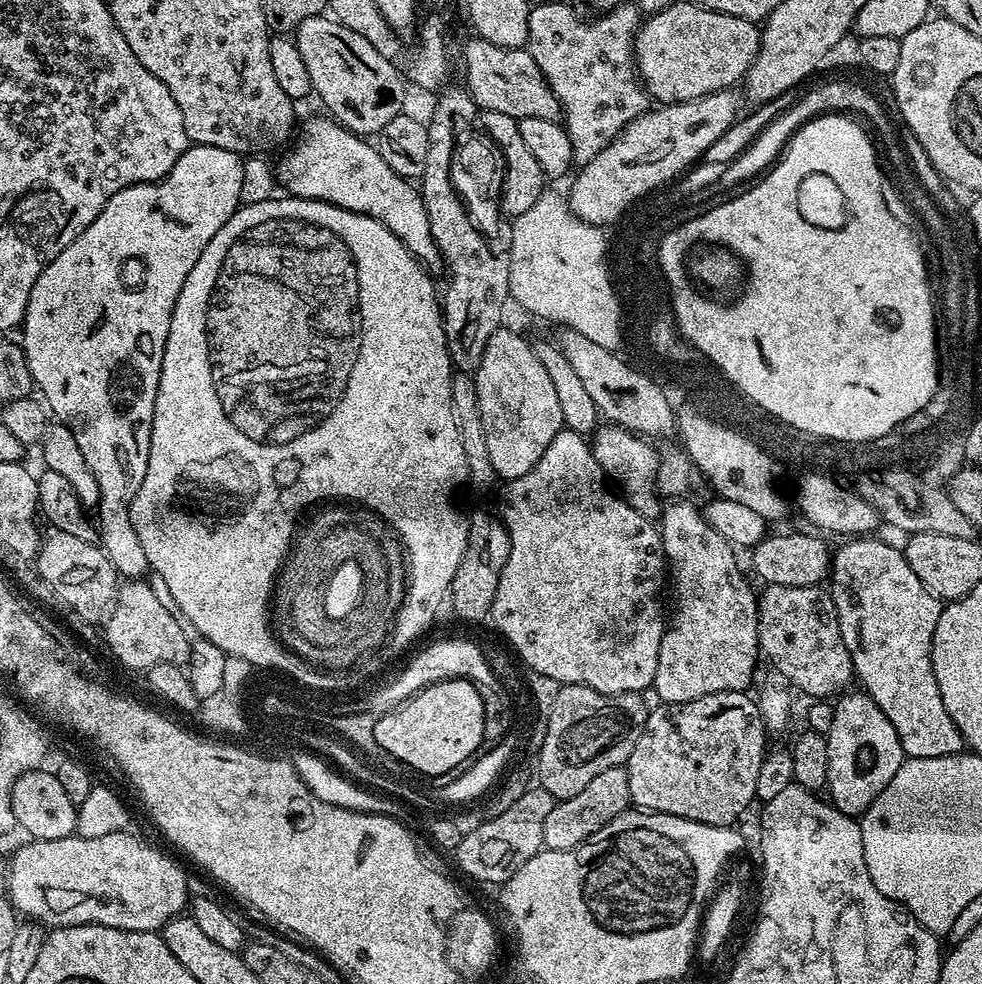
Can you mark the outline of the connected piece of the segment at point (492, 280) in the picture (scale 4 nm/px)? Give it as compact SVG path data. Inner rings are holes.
M451 86L445 87L443 91L439 93L440 98L437 100L430 118L428 117L427 121L427 138L429 139L429 152L426 154L425 161L425 169L421 177L418 180L418 187L420 189L420 194L423 198L424 209L426 210L427 220L430 222L430 232L431 236L435 240L435 244L438 246L441 254L441 259L443 265L446 267L446 272L448 268L448 289L443 289L442 292L442 315L444 317L444 333L446 334L446 338L448 339L448 353L450 354L450 358L452 359L452 366L456 372L466 372L469 374L475 373L476 368L482 362L482 354L486 350L486 342L490 338L490 334L494 334L500 327L502 327L502 321L500 320L504 316L504 303L509 303L510 300L510 290L509 290L509 268L508 263L505 259L500 258L497 260L495 254L492 252L491 248L488 246L489 241L482 233L478 230L478 227L473 223L467 209L466 205L464 205L464 201L462 201L460 195L455 190L455 186L453 186L453 182L451 180L451 158L453 154L454 141L456 139L457 134L457 124L456 118L464 111L471 110L475 111L477 109L476 104L473 101L472 95L469 94L467 90L463 87L460 88L451 88Z

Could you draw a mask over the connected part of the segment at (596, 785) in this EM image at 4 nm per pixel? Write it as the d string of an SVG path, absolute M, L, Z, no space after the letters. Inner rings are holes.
M627 767L602 770L590 782L586 782L583 790L578 790L565 800L556 800L546 818L546 826L542 830L542 842L547 850L570 850L589 840L606 822L618 818L618 814L629 811L632 799L630 798L630 778Z

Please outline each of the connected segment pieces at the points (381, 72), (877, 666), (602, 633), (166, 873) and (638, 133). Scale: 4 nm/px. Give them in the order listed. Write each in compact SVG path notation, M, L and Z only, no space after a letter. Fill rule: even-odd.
M321 14L299 24L294 41L309 74L311 91L320 95L324 110L348 131L364 138L374 136L392 118L401 115L405 77L362 34L354 34L354 30L346 30L335 18Z
M852 538L837 551L830 569L830 591L838 614L838 626L846 650L850 650L852 670L859 687L868 693L870 699L890 718L890 726L902 742L902 750L908 758L942 758L958 756L966 745L958 726L946 714L942 706L942 694L938 694L938 682L934 678L932 665L932 639L934 626L938 626L942 601L910 570L903 551L876 538Z
M561 428L558 434L554 434L554 440L550 442L550 446L546 446L546 450L542 453L542 458L538 458L538 462L526 474L522 474L518 478L507 481L503 485L504 493L500 496L500 512L499 519L504 521L504 532L510 538L510 554L503 557L504 568L500 572L498 578L498 590L494 594L494 602L492 603L491 623L496 623L496 628L512 643L512 648L525 660L531 671L538 674L546 674L546 678L554 678L560 685L562 684L581 684L582 686L590 686L594 690L598 690L602 694L626 694L627 692L641 692L644 688L652 686L654 682L654 674L658 670L658 650L662 646L662 638L666 627L666 604L660 601L660 595L666 592L666 561L664 559L664 544L660 541L659 527L653 521L646 519L642 514L638 514L638 510L634 510L606 483L604 471L598 466L598 462L592 453L591 443L581 433L570 430L569 428Z
M131 831L115 832L114 834L102 834L102 838L82 838L75 834L57 840L34 840L29 839L12 858L7 861L8 866L8 891L7 899L11 900L12 907L21 917L32 922L39 922L49 929L65 928L66 926L78 926L79 924L97 924L98 926L110 926L127 932L155 932L163 929L169 920L181 915L189 907L190 891L188 892L188 880L184 872L164 852L151 848L144 840L131 836Z
M725 90L682 104L665 104L643 112L630 122L590 162L575 173L576 181L566 192L570 210L587 224L612 226L629 211L635 200L651 194L655 188L683 177L703 157L704 152L738 119L741 97Z

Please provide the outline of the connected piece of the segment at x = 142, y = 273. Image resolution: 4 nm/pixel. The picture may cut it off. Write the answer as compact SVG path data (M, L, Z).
M205 144L189 146L182 154L182 158L174 162L174 166L161 180L155 180L153 184L135 184L118 190L118 194L114 194L114 198L106 202L98 218L94 218L94 222L90 222L90 226L86 226L86 230L82 230L82 234L78 234L78 238L74 238L74 242L70 242L70 246L66 246L66 250L62 250L62 254L58 254L58 258L54 258L54 262L46 266L46 270L42 270L42 274L38 274L38 282L34 282L34 290L30 290L30 302L22 325L22 333L24 332L22 347L26 354L26 362L30 366L32 383L38 392L41 392L39 395L47 411L59 423L65 424L70 434L74 434L78 447L82 449L82 455L86 458L88 468L94 474L94 482L98 482L98 494L100 495L98 540L101 545L138 545L138 534L132 525L131 506L133 498L138 494L138 486L142 486L142 478L146 478L146 466L150 458L152 423L154 422L154 402L162 374L162 354L166 350L166 338L170 334L170 318L174 310L174 302L178 302L178 294L182 286L186 286L186 278L190 278L190 270L194 270L194 262L198 262L210 238L214 238L214 234L218 234L218 230L222 230L222 226L230 222L236 209L241 207L240 191L242 190L243 173L244 160L241 153Z

